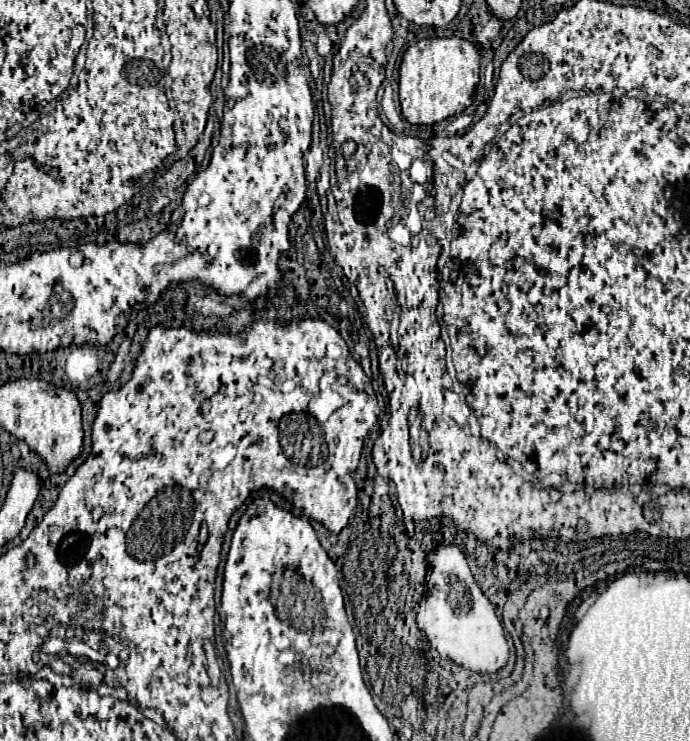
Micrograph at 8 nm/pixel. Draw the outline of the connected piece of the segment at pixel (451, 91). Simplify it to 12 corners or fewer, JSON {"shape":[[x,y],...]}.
{"shape":[[422,39],[400,65],[410,123],[434,125],[474,97],[480,47]]}

